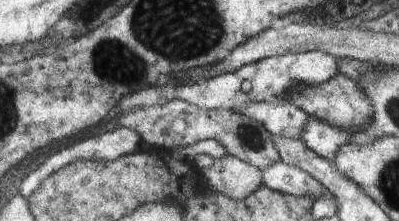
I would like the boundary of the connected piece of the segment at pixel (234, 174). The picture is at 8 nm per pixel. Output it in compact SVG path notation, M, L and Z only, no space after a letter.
M225 155L225 157L221 156L220 158L215 158L215 165L213 167L207 167L207 168L199 168L197 167L197 171L202 176L202 179L205 182L205 185L211 187L216 192L221 192L221 194L229 196L231 199L234 200L247 200L250 195L255 192L261 185L263 185L263 179L262 179L262 171L259 170L255 165L251 165L250 163L245 163L244 161L241 161L239 158L233 156L233 155Z

